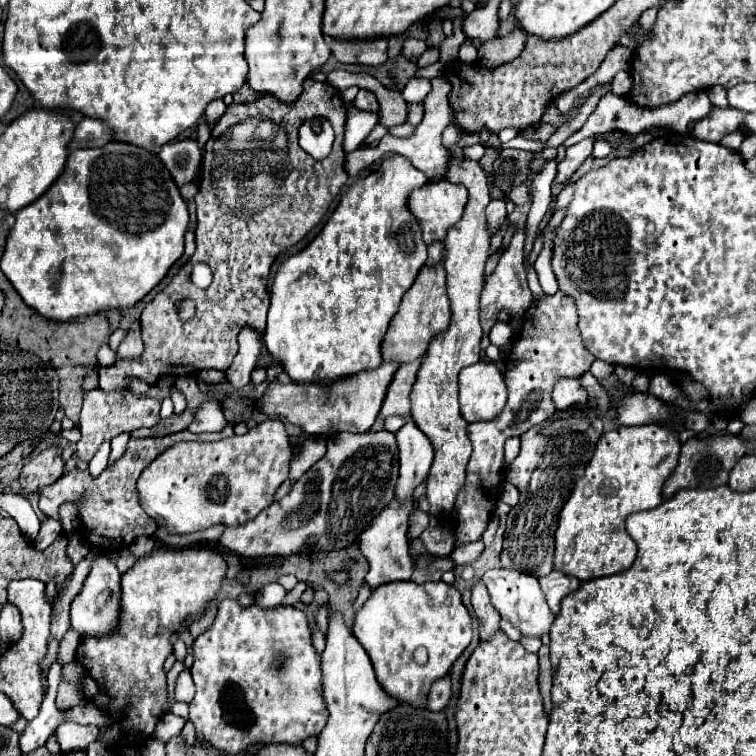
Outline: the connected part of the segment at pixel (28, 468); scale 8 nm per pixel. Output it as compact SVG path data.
M50 446L42 454L28 460L20 474L20 488L30 492L40 492L44 486L56 482L64 474L62 450L58 446Z

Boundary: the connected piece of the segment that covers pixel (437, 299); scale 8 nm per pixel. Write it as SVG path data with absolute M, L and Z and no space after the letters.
M438 262L434 268L422 268L416 276L414 284L402 298L400 310L396 312L384 340L380 346L382 360L384 362L400 362L408 364L416 358L424 356L430 340L438 334L442 334L450 324L450 304L446 300L446 274L442 272L442 262Z

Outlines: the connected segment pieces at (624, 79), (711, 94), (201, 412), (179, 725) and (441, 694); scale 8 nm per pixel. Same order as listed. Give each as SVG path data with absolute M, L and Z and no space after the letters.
M618 72L616 76L614 76L614 80L610 82L610 86L612 86L612 92L614 94L620 94L620 96L628 96L630 94L630 88L632 88L632 80L630 80L630 74L628 72Z
M713 86L709 88L706 93L713 105L721 108L729 106L727 102L726 89L723 86Z
M208 400L202 404L202 408L196 410L194 414L194 422L190 424L190 432L194 434L202 434L202 432L222 432L228 426L224 414L222 414L222 406L216 400Z
M168 712L157 723L153 736L155 739L162 739L162 742L168 742L174 734L182 732L184 724L186 724L186 718L174 716L172 712Z
M444 676L432 684L430 696L428 696L428 708L434 712L444 710L450 702L450 696L452 696L452 682L450 682L450 676Z

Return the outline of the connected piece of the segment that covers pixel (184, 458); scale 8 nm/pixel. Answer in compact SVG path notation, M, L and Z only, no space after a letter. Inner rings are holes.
M266 420L260 422L258 426L254 426L252 430L248 430L242 436L230 436L218 442L178 442L174 446L170 446L166 452L162 452L162 456L158 456L154 462L150 462L140 478L138 478L138 496L140 496L140 506L150 514L152 520L156 520L158 528L164 528L168 534L192 534L198 530L206 530L212 524L226 524L226 526L238 526L238 524L246 524L248 520L252 520L254 516L258 516L264 508L268 508L274 502L274 494L280 488L280 484L288 478L288 468L290 468L290 444L288 444L288 434L284 430L284 424L280 420Z

